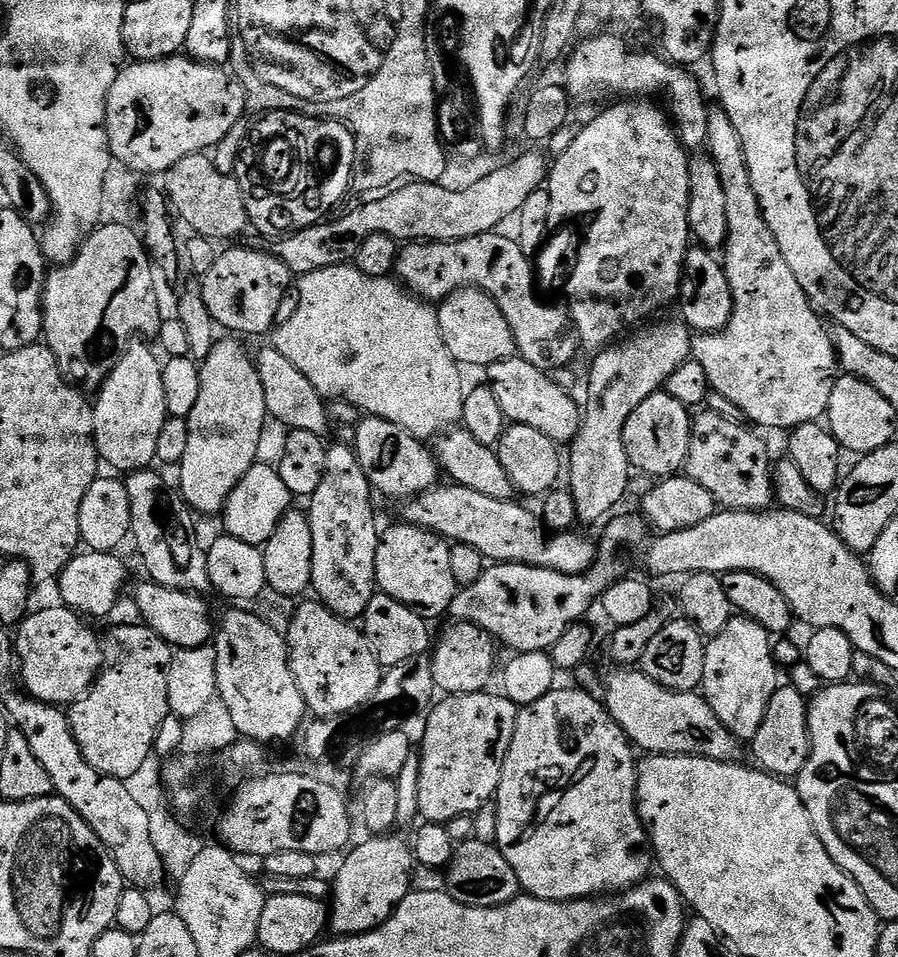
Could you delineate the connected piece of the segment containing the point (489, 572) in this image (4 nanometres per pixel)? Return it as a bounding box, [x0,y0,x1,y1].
[447,515,645,653]

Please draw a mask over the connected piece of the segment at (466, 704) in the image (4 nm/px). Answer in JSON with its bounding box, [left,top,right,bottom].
[418,690,518,825]

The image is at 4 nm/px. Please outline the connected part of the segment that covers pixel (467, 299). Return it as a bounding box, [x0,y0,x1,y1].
[438,288,516,366]

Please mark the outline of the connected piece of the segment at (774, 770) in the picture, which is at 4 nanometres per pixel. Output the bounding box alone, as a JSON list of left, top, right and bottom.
[750,686,809,778]

